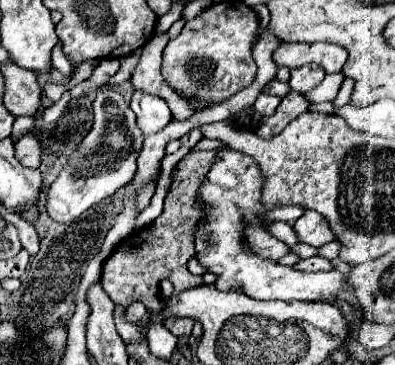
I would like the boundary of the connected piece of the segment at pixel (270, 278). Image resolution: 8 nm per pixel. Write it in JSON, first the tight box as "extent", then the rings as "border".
{"extent":[195,147,345,301],"border":[[[223,147],[219,151],[219,159],[213,163],[201,187],[201,199],[207,201],[209,213],[207,213],[205,225],[197,229],[197,237],[195,237],[197,259],[201,261],[201,265],[207,267],[207,271],[219,275],[215,287],[219,291],[241,287],[245,295],[259,301],[271,301],[271,299],[319,301],[319,299],[339,297],[339,291],[345,287],[345,277],[339,271],[301,273],[301,271],[295,271],[293,267],[283,267],[269,259],[261,259],[249,253],[245,241],[241,241],[243,239],[241,227],[247,221],[263,225],[263,227],[267,225],[255,215],[257,211],[267,211],[259,201],[261,187],[263,187],[263,173],[249,155],[233,151],[231,147]]]}

